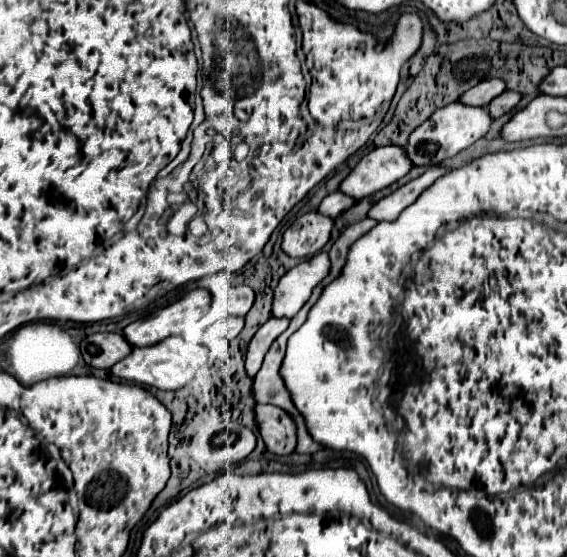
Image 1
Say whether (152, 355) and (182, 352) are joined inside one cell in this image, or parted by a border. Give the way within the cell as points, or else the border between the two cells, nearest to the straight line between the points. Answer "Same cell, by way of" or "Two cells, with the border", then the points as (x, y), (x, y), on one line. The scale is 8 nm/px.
Same cell, by way of (184, 356)

